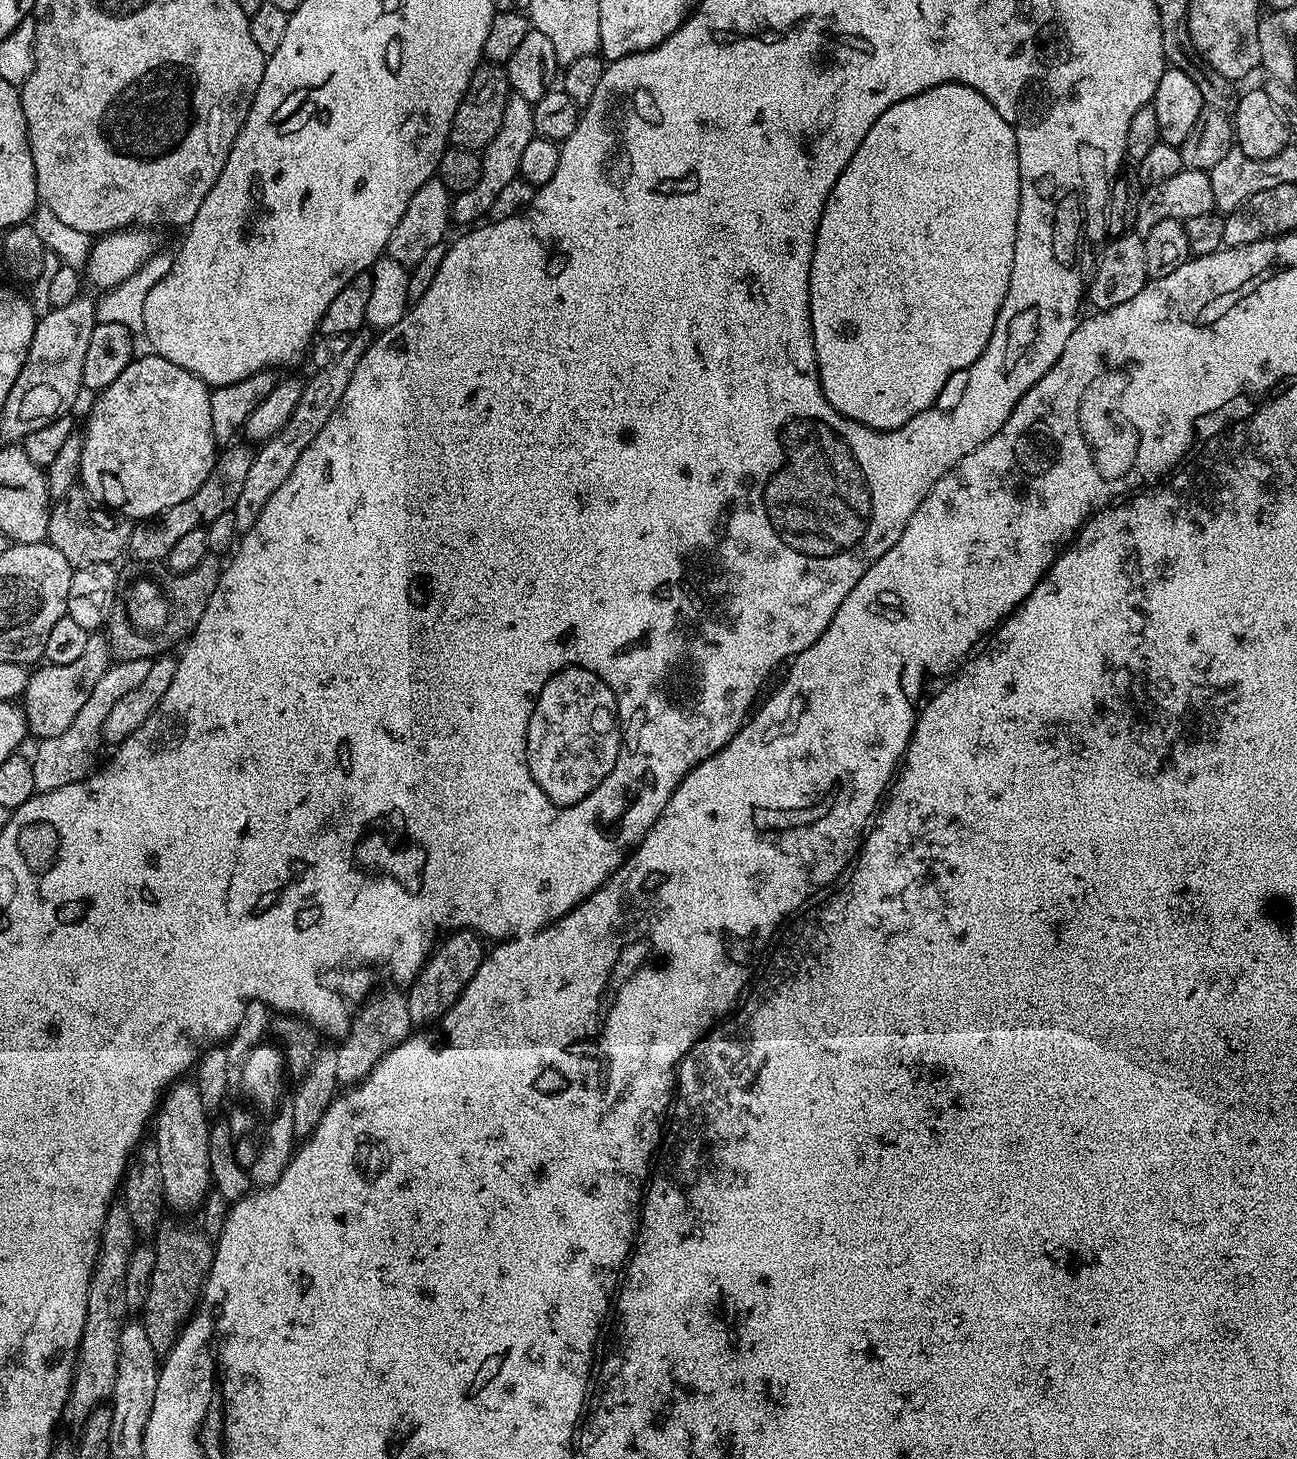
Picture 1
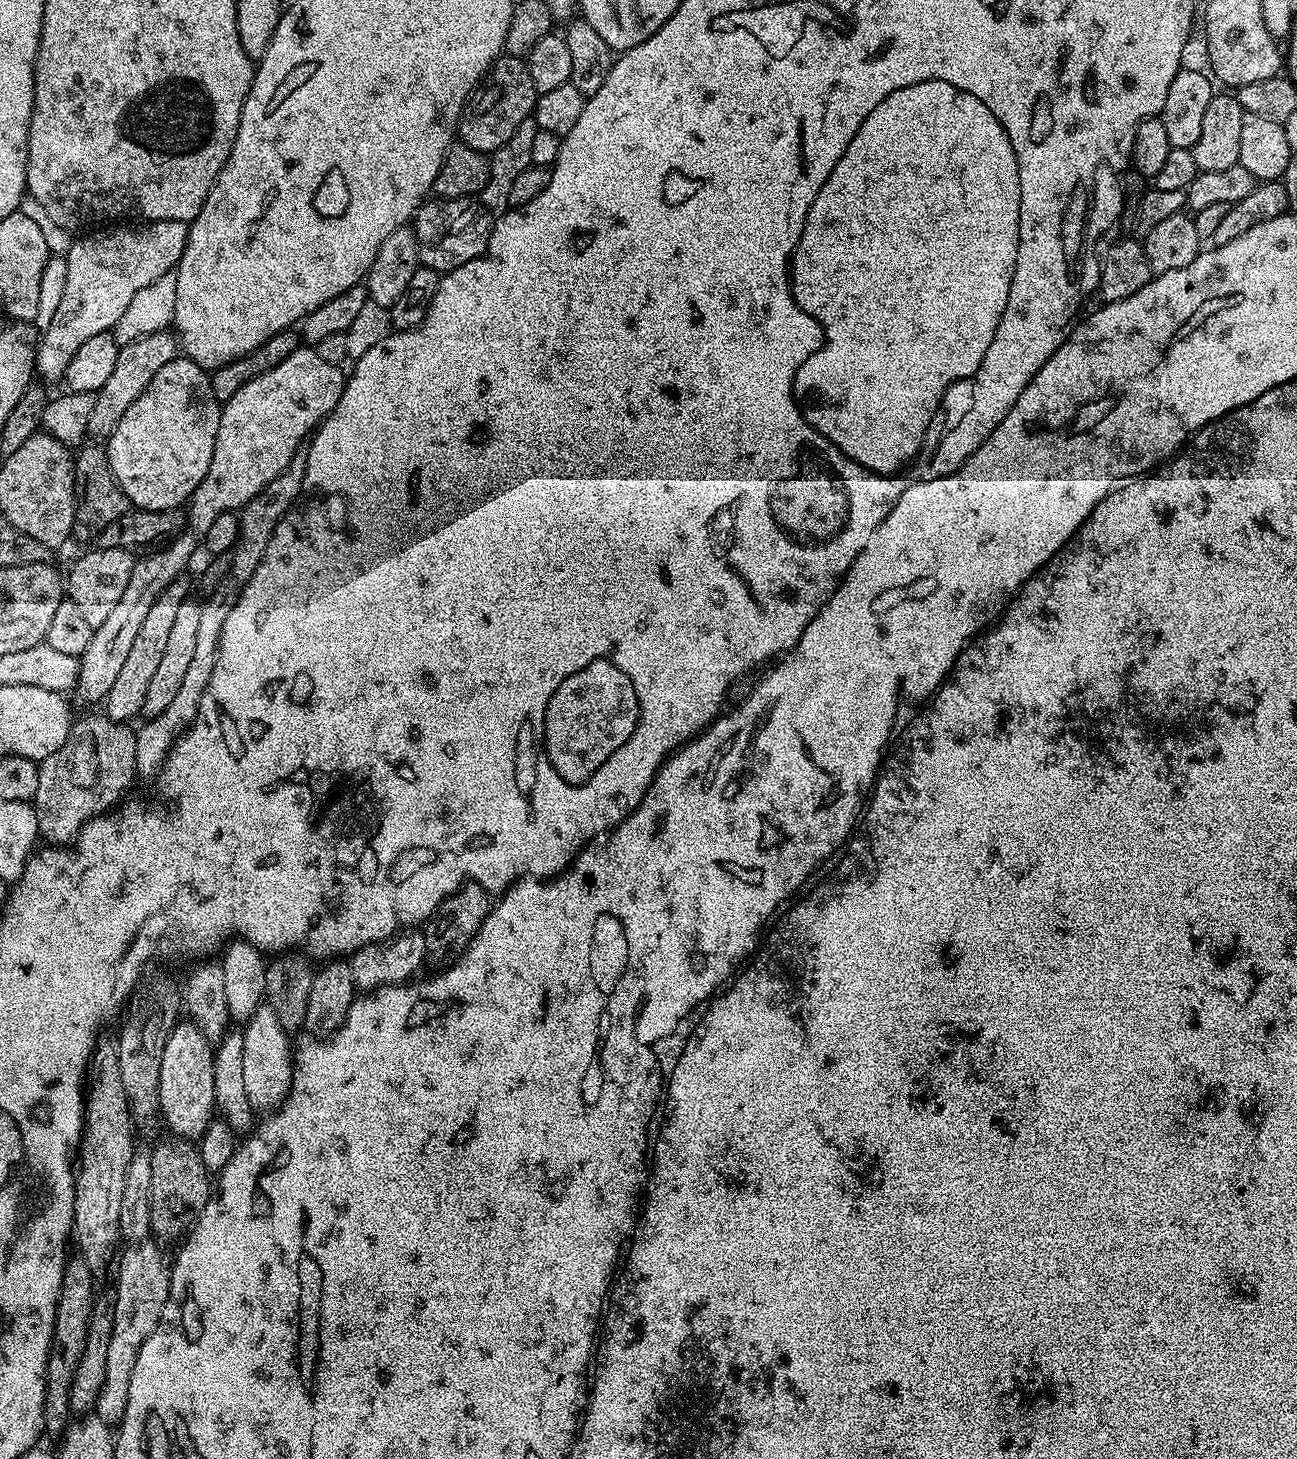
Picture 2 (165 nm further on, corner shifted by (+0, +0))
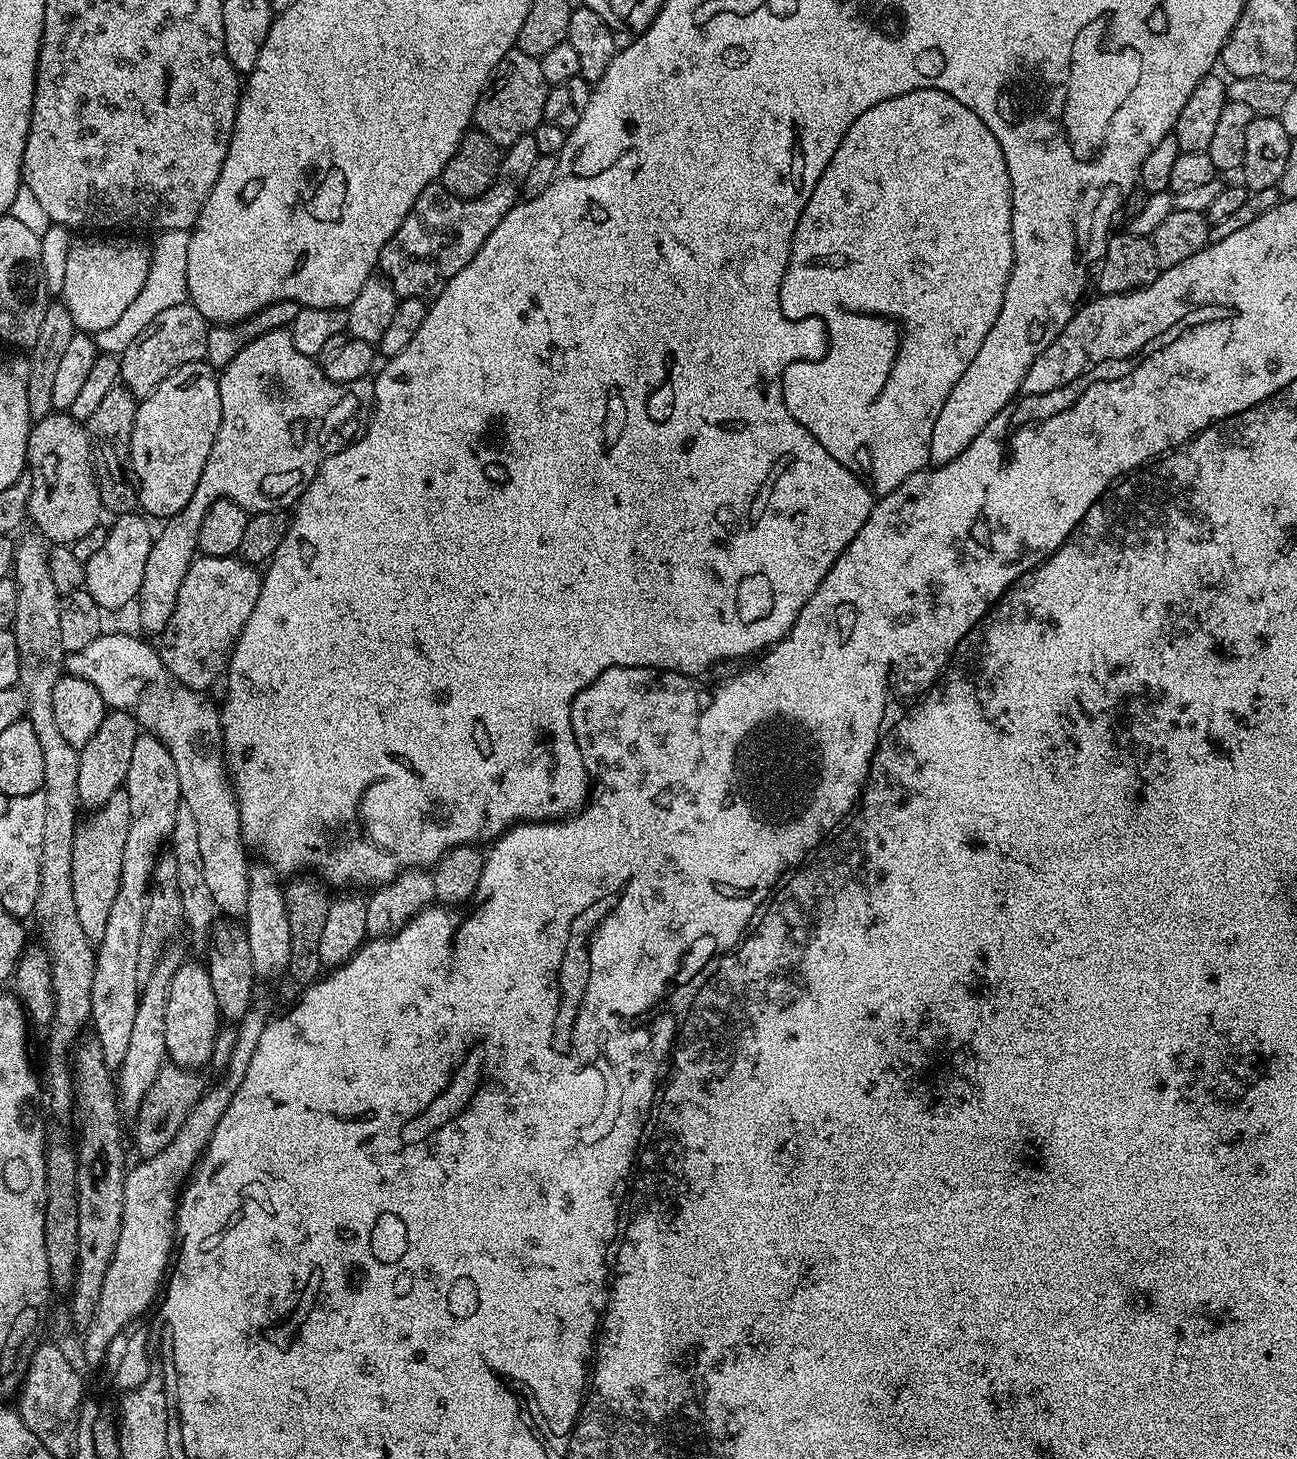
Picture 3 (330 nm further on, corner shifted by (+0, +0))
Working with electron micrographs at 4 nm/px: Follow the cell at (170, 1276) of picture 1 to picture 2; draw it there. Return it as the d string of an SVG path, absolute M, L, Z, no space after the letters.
M176 1138L169 1139L169 1141L169 1144L160 1144L150 1152L152 1157L150 1162L151 1235L161 1236L161 1238L156 1237L161 1241L172 1240L180 1235L183 1237L193 1223L193 1214L198 1214L203 1210L208 1197L214 1191L210 1183L210 1174L206 1166L202 1166L199 1151L191 1143L181 1142Z

